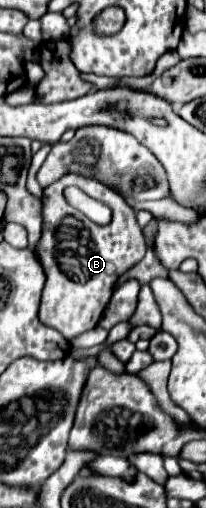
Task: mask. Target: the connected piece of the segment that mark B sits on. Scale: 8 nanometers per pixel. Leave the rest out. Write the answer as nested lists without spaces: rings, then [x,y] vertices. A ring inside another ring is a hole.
[[[65,174],[43,190],[43,234],[35,252],[47,280],[39,306],[39,320],[49,328],[59,330],[67,340],[95,328],[111,300],[117,278],[135,266],[145,256],[145,250],[147,244],[143,230],[137,224],[135,210],[129,208],[117,192],[111,192],[111,188],[103,186],[95,178]],[[67,186],[83,186],[85,194],[105,202],[113,210],[113,220],[107,226],[93,224],[65,200],[63,190]],[[65,250],[71,250],[71,254],[65,254]]]

